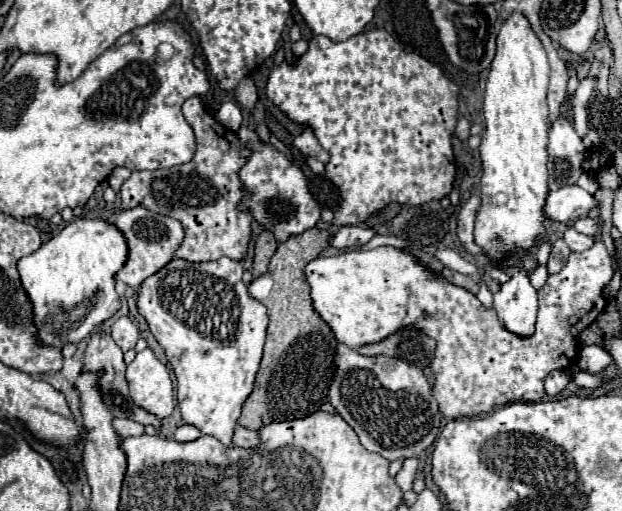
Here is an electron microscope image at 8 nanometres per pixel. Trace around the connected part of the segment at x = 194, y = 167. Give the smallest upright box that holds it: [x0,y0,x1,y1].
[121,97,253,263]

